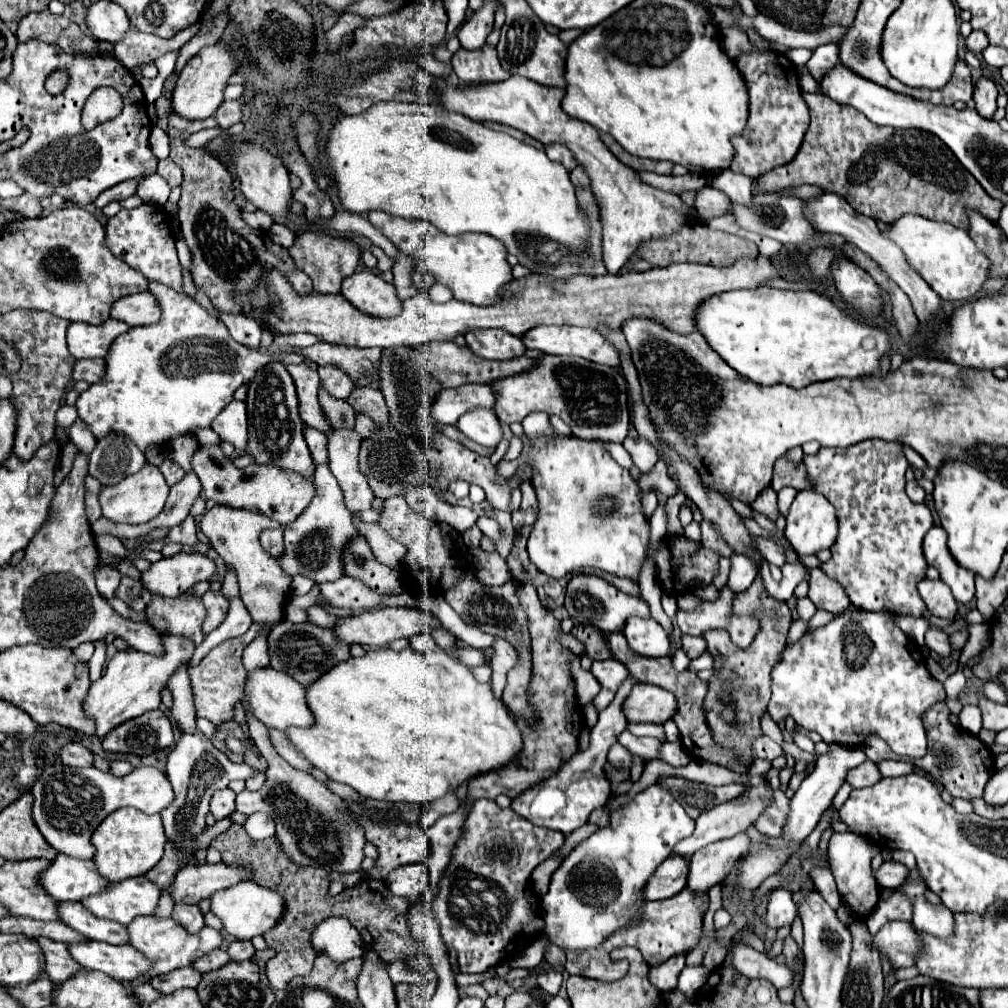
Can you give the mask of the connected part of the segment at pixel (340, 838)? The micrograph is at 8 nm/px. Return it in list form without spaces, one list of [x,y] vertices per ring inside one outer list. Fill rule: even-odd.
[[[246,697],[242,699],[246,721],[250,727],[250,737],[262,757],[268,761],[266,769],[266,781],[264,787],[258,791],[242,791],[236,797],[236,809],[240,813],[256,813],[266,811],[274,823],[276,823],[276,839],[280,845],[280,851],[294,863],[302,867],[326,867],[328,871],[338,873],[356,873],[360,871],[360,863],[364,859],[364,831],[360,823],[348,813],[348,803],[334,795],[322,781],[314,779],[310,773],[298,771],[290,767],[270,743],[268,727],[264,723],[258,723],[250,711],[250,703],[246,703]]]

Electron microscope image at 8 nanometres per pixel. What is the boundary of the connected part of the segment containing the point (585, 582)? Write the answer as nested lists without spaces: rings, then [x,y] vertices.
[[[586,573],[574,575],[570,579],[564,607],[576,625],[594,625],[606,633],[622,631],[628,617],[650,617],[650,609],[644,599],[634,597],[634,595],[626,595],[620,589],[616,589],[612,583],[604,581],[602,577],[586,575]]]

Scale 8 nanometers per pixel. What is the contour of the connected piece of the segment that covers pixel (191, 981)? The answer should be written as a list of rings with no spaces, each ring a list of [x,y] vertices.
[[[180,967],[180,969],[174,969],[170,971],[168,975],[162,975],[162,977],[154,977],[150,983],[154,989],[160,989],[162,993],[174,993],[178,989],[184,989],[184,987],[198,987],[198,983],[202,981],[202,973],[194,971],[194,967]]]

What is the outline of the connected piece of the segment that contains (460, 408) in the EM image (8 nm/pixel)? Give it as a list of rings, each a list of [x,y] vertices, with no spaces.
[[[468,383],[454,389],[442,389],[436,403],[432,405],[432,415],[442,425],[456,425],[470,407],[494,407],[494,391],[490,385]]]

